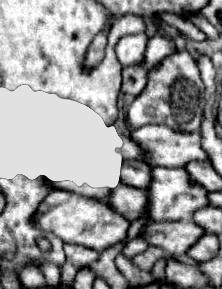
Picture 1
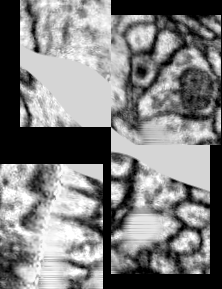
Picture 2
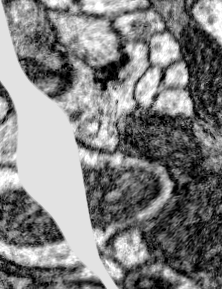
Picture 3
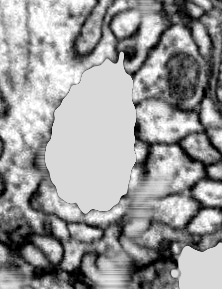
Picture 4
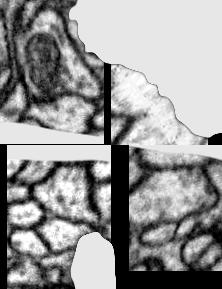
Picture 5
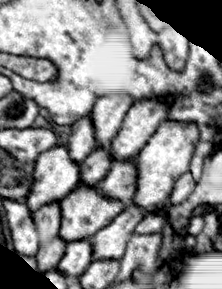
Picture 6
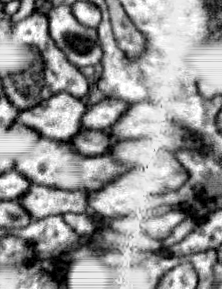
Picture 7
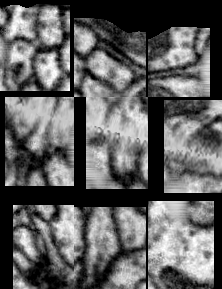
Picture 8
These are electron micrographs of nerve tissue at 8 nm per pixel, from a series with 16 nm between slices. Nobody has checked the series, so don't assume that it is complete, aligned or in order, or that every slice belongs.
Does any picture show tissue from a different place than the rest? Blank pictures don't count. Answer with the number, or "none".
3

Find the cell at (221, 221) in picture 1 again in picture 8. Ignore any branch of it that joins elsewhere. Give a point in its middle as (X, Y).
(47, 71)

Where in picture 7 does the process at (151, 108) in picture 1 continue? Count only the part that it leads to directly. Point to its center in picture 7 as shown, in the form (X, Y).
(32, 68)

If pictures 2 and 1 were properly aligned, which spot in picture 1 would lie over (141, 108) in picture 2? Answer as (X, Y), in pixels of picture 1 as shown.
(132, 115)

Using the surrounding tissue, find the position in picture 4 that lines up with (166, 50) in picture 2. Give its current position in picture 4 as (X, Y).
(152, 33)

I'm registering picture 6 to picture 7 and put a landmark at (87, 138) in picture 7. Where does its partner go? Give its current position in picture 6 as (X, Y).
(91, 164)

